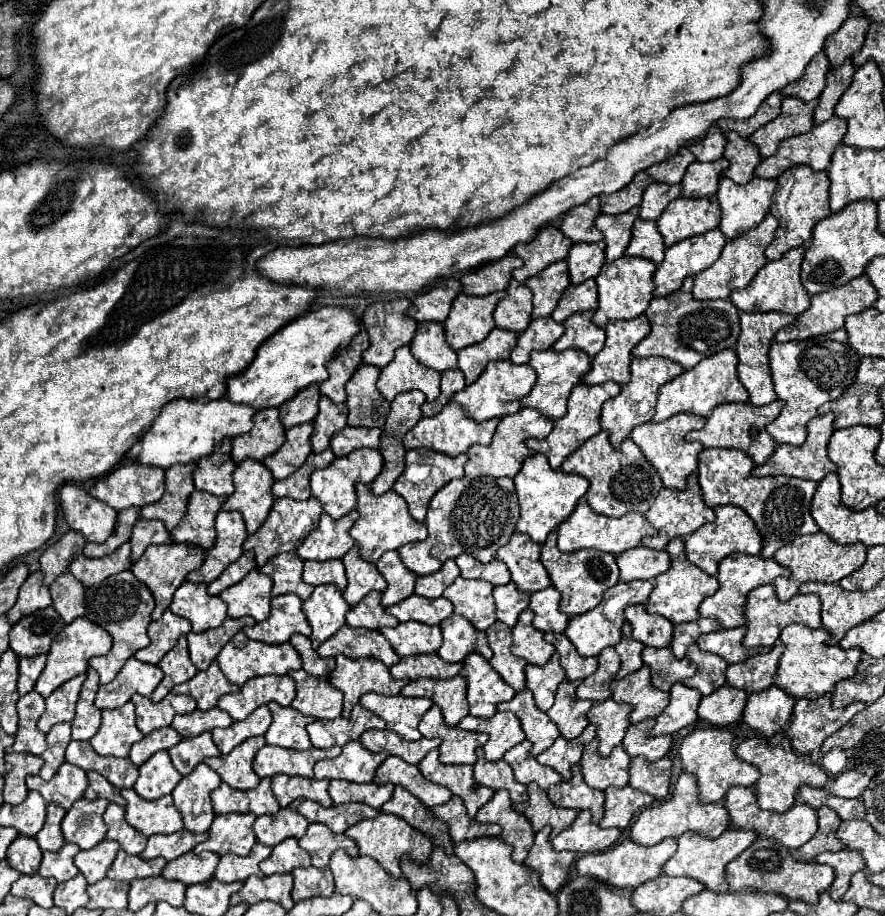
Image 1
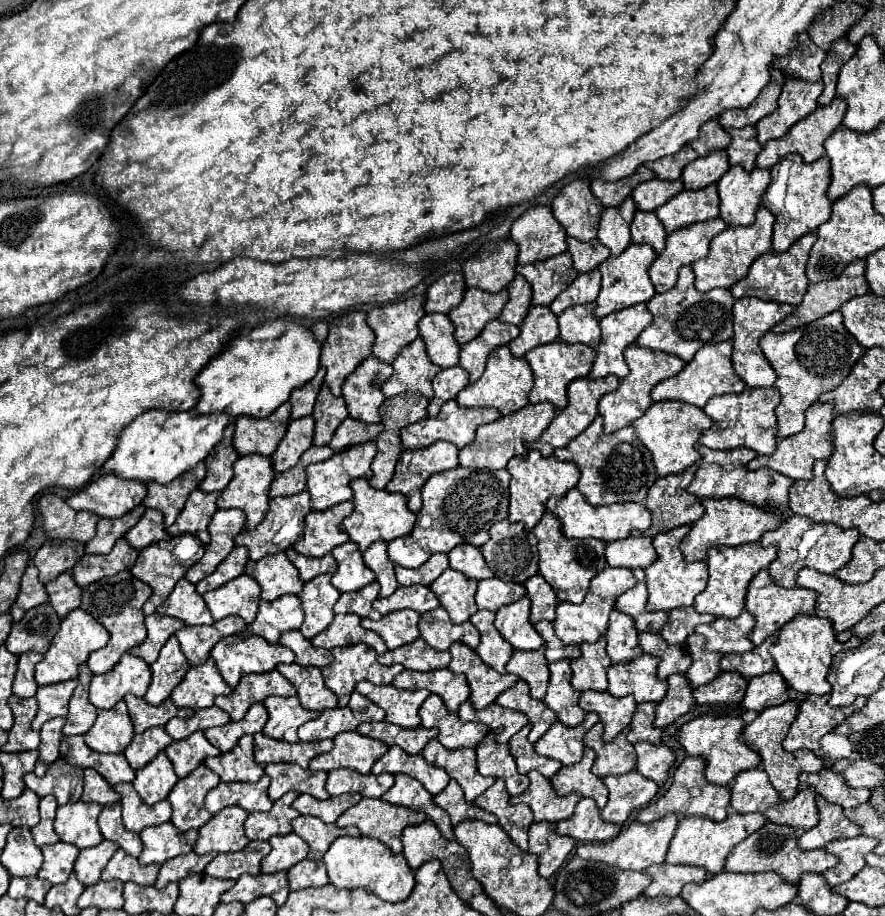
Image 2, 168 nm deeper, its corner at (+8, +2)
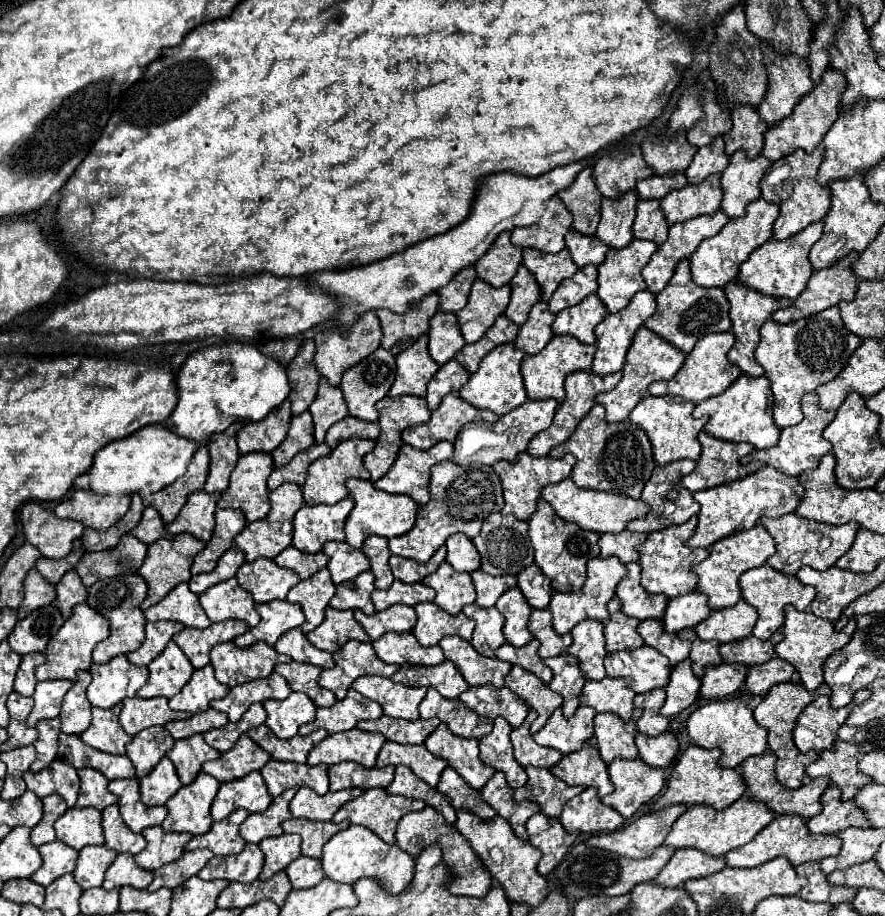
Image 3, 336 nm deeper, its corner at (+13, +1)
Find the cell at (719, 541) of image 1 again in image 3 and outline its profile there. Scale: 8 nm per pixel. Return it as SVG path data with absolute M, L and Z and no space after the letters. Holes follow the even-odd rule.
M761 468L759 472L755 472L747 478L735 480L731 484L723 484L719 488L709 488L709 490L695 492L693 498L699 502L701 512L697 516L699 518L697 530L687 540L687 546L709 548L711 544L729 536L731 532L749 530L753 526L757 526L759 518L763 518L763 516L775 518L775 516L783 516L783 514L793 512L797 508L799 500L803 498L803 486L799 484L797 478L785 476L785 474L777 472L775 468Z

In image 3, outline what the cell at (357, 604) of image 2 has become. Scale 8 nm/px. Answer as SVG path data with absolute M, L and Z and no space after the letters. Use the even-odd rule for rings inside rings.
M363 572L359 578L351 580L351 584L337 586L337 592L331 598L329 606L335 610L361 610L365 614L373 614L375 612L371 602L373 590L375 590L373 574Z

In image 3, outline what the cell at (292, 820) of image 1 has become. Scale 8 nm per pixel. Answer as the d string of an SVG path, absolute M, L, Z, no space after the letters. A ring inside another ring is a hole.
M289 788L287 792L283 792L281 796L273 798L273 802L269 804L269 808L265 812L257 812L257 814L249 814L247 820L241 824L239 832L247 842L259 844L263 838L269 836L279 836L283 834L281 822L291 820L291 812L289 812L289 802L291 798L297 794L299 788Z

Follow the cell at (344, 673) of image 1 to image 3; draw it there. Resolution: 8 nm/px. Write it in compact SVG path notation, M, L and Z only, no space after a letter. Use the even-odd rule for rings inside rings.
M349 640L343 648L339 648L335 654L335 666L329 670L323 670L319 676L319 686L331 690L337 700L343 700L351 684L365 674L371 676L385 676L391 678L399 664L387 664L375 656L375 650L367 642Z

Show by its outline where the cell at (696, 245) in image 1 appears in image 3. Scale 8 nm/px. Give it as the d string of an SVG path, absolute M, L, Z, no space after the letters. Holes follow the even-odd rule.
M717 210L717 212L711 214L711 216L699 216L699 218L691 218L689 222L673 224L673 226L669 228L669 238L657 248L657 252L651 256L649 264L643 268L643 278L645 278L645 282L647 282L647 288L649 288L653 294L659 294L659 290L663 290L663 288L669 284L675 266L677 266L683 258L689 258L689 256L699 248L701 240L715 236L727 222L729 222L729 218L723 216L721 210Z

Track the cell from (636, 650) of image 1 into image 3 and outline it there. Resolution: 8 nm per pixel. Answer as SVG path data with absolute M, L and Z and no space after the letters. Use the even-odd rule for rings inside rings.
M613 598L607 604L609 610L609 622L605 624L605 640L607 640L607 652L619 652L619 650L635 650L643 646L643 638L637 634L639 620L629 618L621 612L619 602Z

